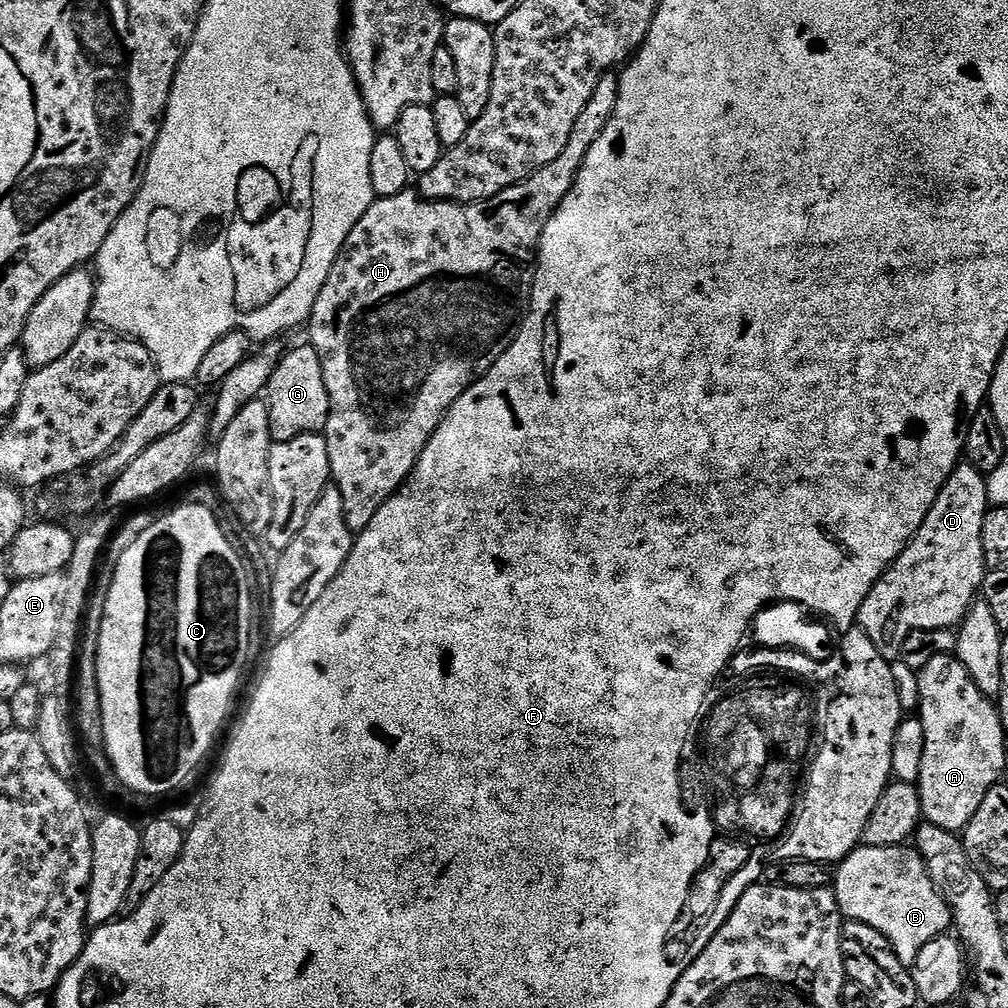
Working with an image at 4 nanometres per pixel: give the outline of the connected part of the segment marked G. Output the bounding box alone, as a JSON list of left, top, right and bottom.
[266,342,330,443]

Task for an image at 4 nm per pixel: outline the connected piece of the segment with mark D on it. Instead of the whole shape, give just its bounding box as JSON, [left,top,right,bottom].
[858,462,989,660]

